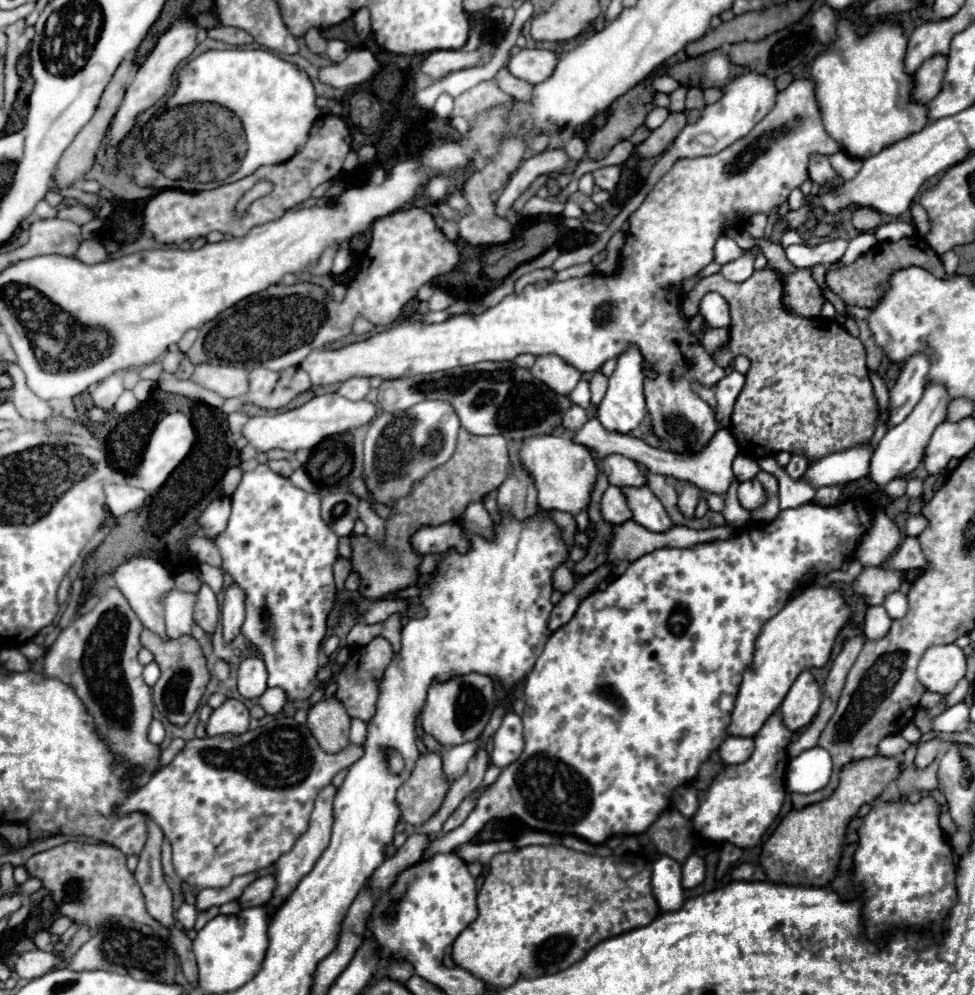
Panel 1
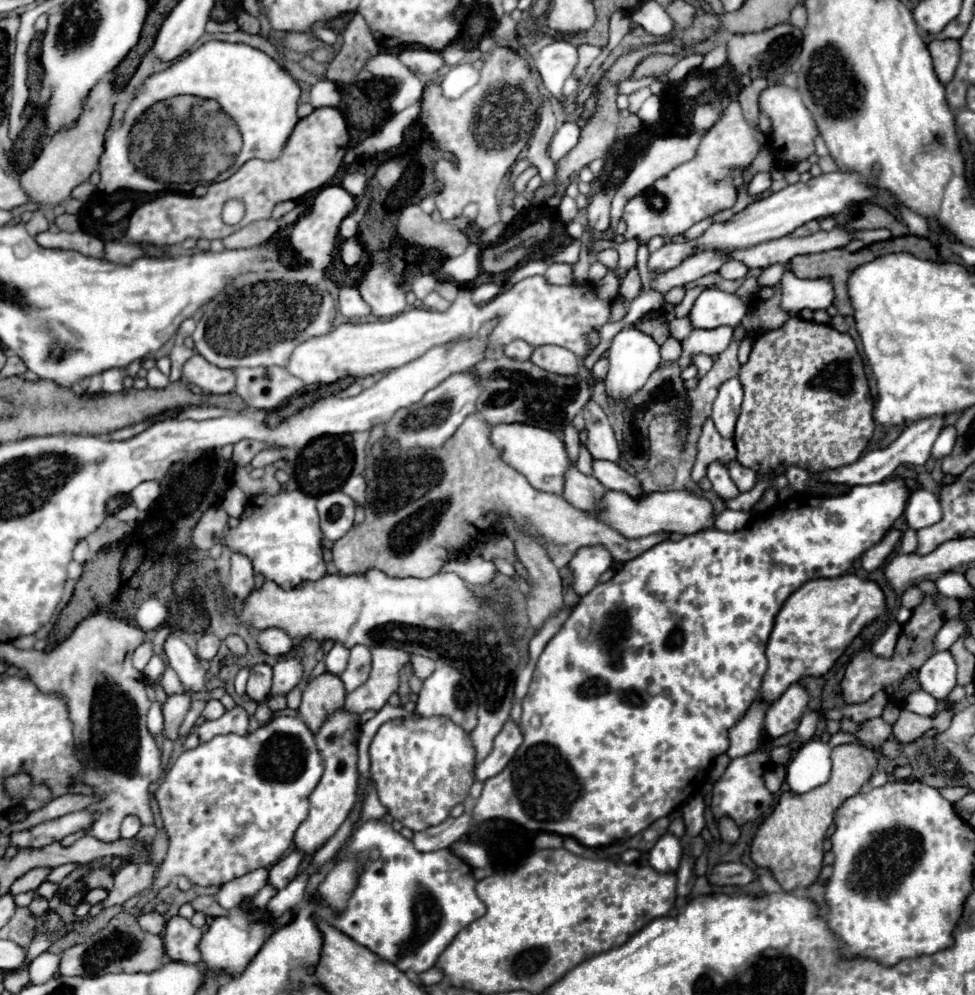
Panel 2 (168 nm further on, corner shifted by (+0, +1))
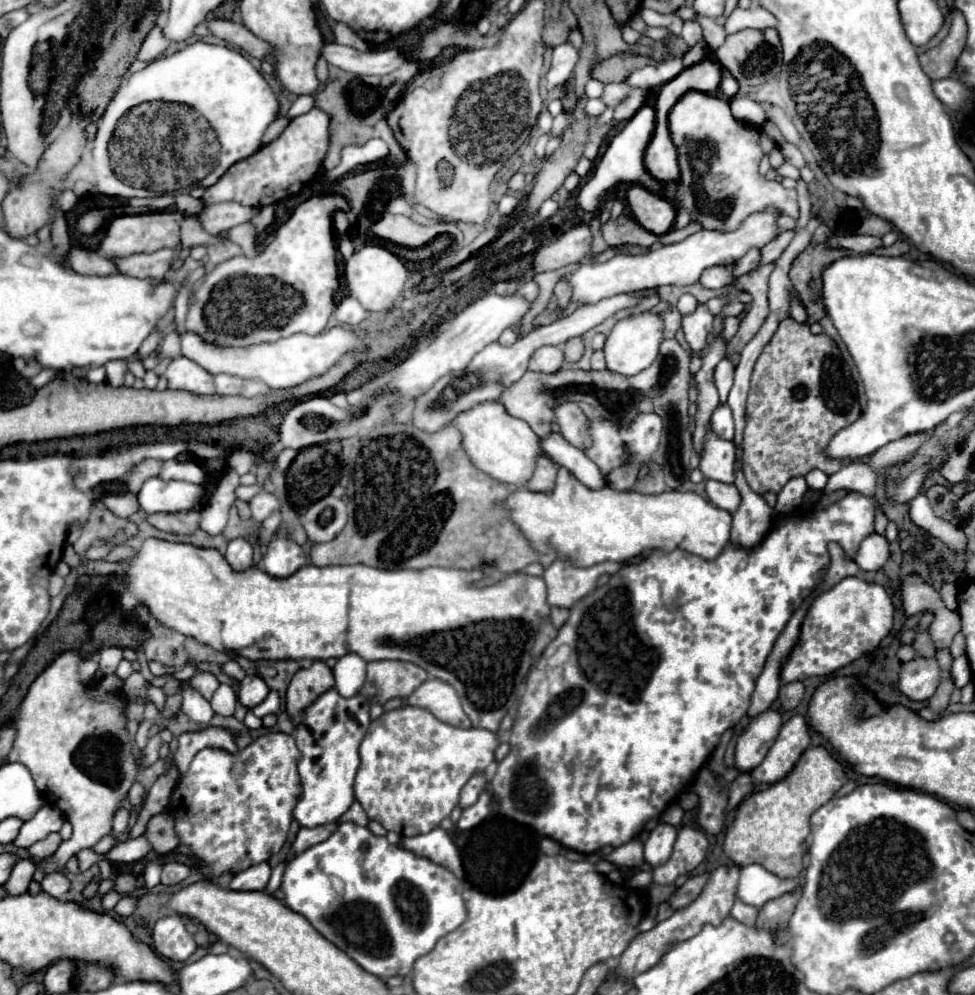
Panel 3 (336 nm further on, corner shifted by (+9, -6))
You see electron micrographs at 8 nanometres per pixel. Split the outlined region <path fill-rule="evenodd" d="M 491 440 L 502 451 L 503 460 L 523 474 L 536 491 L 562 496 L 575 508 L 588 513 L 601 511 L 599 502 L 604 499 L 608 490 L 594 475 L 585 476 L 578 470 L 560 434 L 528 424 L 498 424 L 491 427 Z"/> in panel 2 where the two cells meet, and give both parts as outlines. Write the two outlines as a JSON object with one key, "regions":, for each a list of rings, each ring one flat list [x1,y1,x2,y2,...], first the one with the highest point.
{"regions":[[[498,424,491,427,491,440,502,451,503,460,523,474,536,491,563,496,566,472,575,461,569,456,560,434,528,424]],[[575,465,566,472,562,498,575,508,588,513,601,511,599,502,604,499,606,492,606,487,594,475,585,476]]]}

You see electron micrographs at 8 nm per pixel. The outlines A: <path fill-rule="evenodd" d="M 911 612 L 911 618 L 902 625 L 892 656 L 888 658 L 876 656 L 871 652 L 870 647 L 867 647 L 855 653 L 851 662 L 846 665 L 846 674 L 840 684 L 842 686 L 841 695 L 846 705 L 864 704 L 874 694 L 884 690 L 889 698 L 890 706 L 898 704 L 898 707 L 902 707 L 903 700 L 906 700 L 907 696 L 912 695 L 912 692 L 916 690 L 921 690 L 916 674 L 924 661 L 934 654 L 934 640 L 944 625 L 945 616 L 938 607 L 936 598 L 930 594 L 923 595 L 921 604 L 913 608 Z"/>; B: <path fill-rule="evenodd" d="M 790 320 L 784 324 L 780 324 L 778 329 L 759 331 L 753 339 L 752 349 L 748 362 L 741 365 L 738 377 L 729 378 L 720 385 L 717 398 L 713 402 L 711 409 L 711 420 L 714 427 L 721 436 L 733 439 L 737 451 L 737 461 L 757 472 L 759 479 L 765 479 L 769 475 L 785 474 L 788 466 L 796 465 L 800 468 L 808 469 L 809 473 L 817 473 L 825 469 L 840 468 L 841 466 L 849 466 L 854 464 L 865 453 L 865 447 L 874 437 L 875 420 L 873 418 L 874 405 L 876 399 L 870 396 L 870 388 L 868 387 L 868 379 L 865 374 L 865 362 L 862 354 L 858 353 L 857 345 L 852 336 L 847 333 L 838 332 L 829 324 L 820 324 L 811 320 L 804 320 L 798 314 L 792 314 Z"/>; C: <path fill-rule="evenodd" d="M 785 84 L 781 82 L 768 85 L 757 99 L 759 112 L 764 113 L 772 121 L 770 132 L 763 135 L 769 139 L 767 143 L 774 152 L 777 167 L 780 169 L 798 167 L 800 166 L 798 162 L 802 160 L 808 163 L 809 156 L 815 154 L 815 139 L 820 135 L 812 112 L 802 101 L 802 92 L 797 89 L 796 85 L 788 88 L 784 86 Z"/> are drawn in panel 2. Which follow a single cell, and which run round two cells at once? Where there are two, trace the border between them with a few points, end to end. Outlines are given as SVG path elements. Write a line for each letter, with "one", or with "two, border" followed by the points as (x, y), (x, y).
A: one
B: two, border (737, 377), (741, 384), (742, 400), (734, 426), (733, 438)
C: one

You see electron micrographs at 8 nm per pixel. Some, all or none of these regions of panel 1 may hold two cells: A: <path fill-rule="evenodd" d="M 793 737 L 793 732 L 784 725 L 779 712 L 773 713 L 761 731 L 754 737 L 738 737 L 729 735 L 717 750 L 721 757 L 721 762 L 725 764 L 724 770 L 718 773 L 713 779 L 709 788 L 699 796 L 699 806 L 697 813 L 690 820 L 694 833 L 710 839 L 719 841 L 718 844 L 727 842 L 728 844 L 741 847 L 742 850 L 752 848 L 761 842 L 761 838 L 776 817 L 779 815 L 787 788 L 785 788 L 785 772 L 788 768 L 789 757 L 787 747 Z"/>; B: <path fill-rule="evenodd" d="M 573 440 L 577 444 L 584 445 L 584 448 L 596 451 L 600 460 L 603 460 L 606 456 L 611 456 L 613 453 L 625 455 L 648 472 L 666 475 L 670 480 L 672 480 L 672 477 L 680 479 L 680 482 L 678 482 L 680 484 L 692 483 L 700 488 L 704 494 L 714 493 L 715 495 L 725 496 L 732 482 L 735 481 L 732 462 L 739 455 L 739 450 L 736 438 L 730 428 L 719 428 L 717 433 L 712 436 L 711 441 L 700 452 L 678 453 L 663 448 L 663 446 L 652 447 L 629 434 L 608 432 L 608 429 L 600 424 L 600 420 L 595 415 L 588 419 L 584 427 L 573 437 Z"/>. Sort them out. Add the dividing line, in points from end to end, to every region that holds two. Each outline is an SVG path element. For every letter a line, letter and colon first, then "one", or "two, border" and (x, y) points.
A: two, border (753, 737), (754, 745), (750, 756), (738, 763), (725, 764)
B: one

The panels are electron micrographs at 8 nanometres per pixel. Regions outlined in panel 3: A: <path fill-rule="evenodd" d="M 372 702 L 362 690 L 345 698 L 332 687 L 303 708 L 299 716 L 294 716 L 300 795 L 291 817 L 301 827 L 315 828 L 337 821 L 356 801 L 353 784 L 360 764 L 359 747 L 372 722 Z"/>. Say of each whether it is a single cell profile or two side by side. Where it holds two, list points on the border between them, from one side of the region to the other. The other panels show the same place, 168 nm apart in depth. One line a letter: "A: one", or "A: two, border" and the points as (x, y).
A: one

